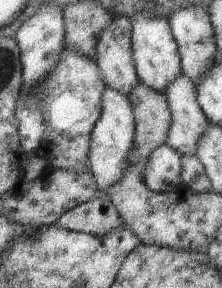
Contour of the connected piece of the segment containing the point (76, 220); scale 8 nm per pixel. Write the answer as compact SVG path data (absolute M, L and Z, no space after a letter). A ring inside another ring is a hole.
M102 194L96 199L69 209L57 219L57 226L66 231L99 237L123 224L113 205Z

